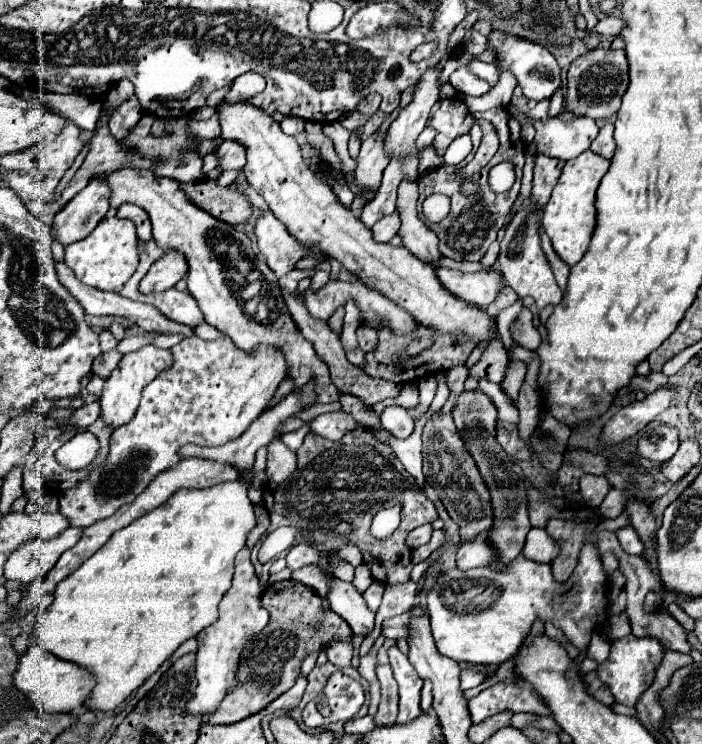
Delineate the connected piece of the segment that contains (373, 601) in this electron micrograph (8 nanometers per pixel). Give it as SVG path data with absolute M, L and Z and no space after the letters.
M372 584L366 592L364 592L364 598L366 598L366 602L368 602L368 608L370 610L378 610L378 606L380 606L380 602L382 602L382 594L384 594L384 584Z

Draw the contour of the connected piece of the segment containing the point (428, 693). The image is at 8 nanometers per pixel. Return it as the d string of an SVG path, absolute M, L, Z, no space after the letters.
M429 680L423 681L423 687L421 690L421 708L424 714L428 714L432 709L432 684Z

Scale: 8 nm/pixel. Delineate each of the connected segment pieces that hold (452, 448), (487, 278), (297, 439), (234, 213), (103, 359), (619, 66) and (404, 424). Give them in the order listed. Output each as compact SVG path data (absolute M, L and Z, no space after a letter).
M434 414L432 420L424 426L422 434L422 456L424 456L424 476L426 482L434 482L434 490L442 504L446 506L450 518L460 526L460 546L466 540L472 540L478 534L484 534L492 526L492 504L488 488L466 452L460 436L456 434L456 426L452 416Z
M438 268L436 270L440 282L444 288L454 292L454 296L478 304L486 308L490 302L496 300L500 290L504 288L504 278L502 274L492 268L492 270L482 270L482 272L458 272L458 270L448 270L448 268Z
M308 424L306 426L302 426L302 428L298 428L298 430L294 430L294 432L288 432L286 436L282 436L280 440L290 448L290 450L298 450L300 446L302 446L302 440L306 438L306 434L310 432L310 428L308 428Z
M198 180L182 184L182 188L194 204L232 226L246 224L254 212L252 202L236 186L218 186L216 180Z
M118 350L104 352L104 354L100 354L100 356L94 360L94 364L92 364L92 372L98 374L100 378L108 378L110 372L112 372L112 370L116 368L116 364L120 362L120 358L122 358L122 354L120 354Z
M602 48L588 50L570 64L566 110L574 116L588 116L594 120L610 118L618 112L626 86L628 86L628 62L624 50L602 50Z
M404 406L384 408L380 418L382 418L382 426L396 438L408 438L414 430L414 420L412 420L408 408L404 408Z

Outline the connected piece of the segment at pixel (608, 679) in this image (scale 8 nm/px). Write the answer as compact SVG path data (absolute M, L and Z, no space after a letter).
M630 634L626 638L612 642L610 656L604 664L598 666L596 674L598 674L598 680L610 688L616 702L620 702L628 708L636 708L640 696L652 686L662 658L664 658L664 648L662 648L660 640L654 640L652 636L638 638L638 636Z

